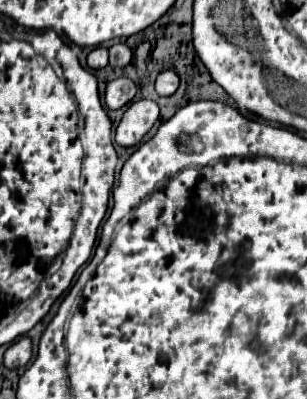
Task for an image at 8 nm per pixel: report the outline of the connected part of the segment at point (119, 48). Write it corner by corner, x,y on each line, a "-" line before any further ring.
115,43
109,49
109,65
127,67
131,63
131,49
125,43

